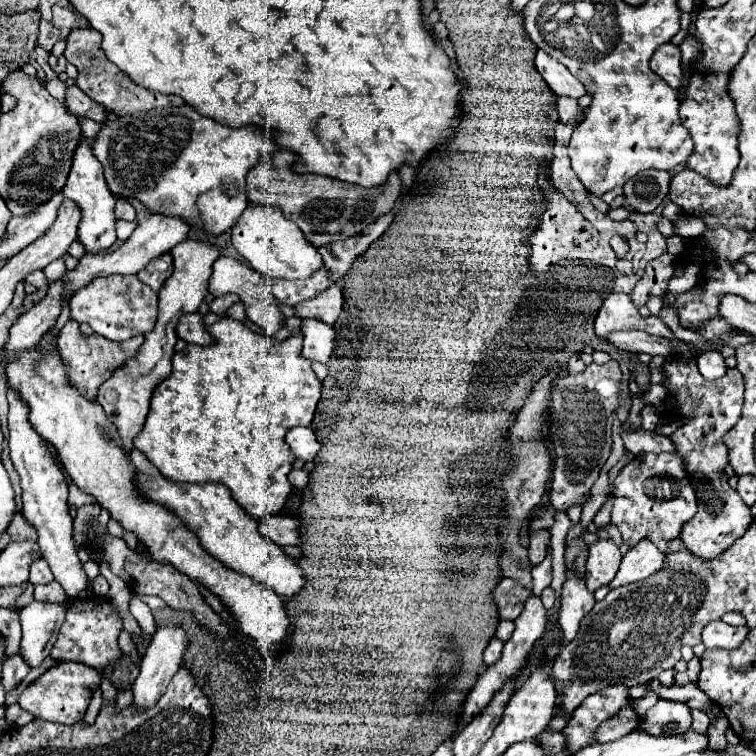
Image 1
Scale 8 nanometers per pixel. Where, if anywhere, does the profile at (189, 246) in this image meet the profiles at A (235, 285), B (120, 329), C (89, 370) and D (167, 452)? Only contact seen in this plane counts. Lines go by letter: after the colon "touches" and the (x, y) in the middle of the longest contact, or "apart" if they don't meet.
A: touches (210, 273)
B: touches (157, 315)
C: touches (120, 365)
D: touches (151, 398)

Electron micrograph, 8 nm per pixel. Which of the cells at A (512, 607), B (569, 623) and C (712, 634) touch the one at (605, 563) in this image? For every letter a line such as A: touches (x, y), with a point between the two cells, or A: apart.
A: apart
B: touches (586, 587)
C: apart

